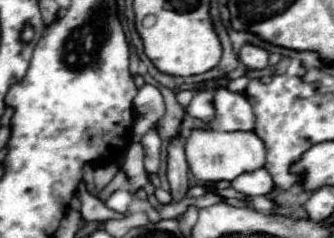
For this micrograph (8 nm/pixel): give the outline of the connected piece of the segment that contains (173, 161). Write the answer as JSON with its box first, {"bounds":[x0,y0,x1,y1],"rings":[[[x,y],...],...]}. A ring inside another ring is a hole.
{"bounds":[167,135,189,201],"rings":[[[177,135],[173,141],[169,141],[169,155],[167,155],[167,181],[171,187],[173,201],[179,201],[187,195],[189,189],[189,167],[185,161],[185,151],[183,151],[183,139]]]}

